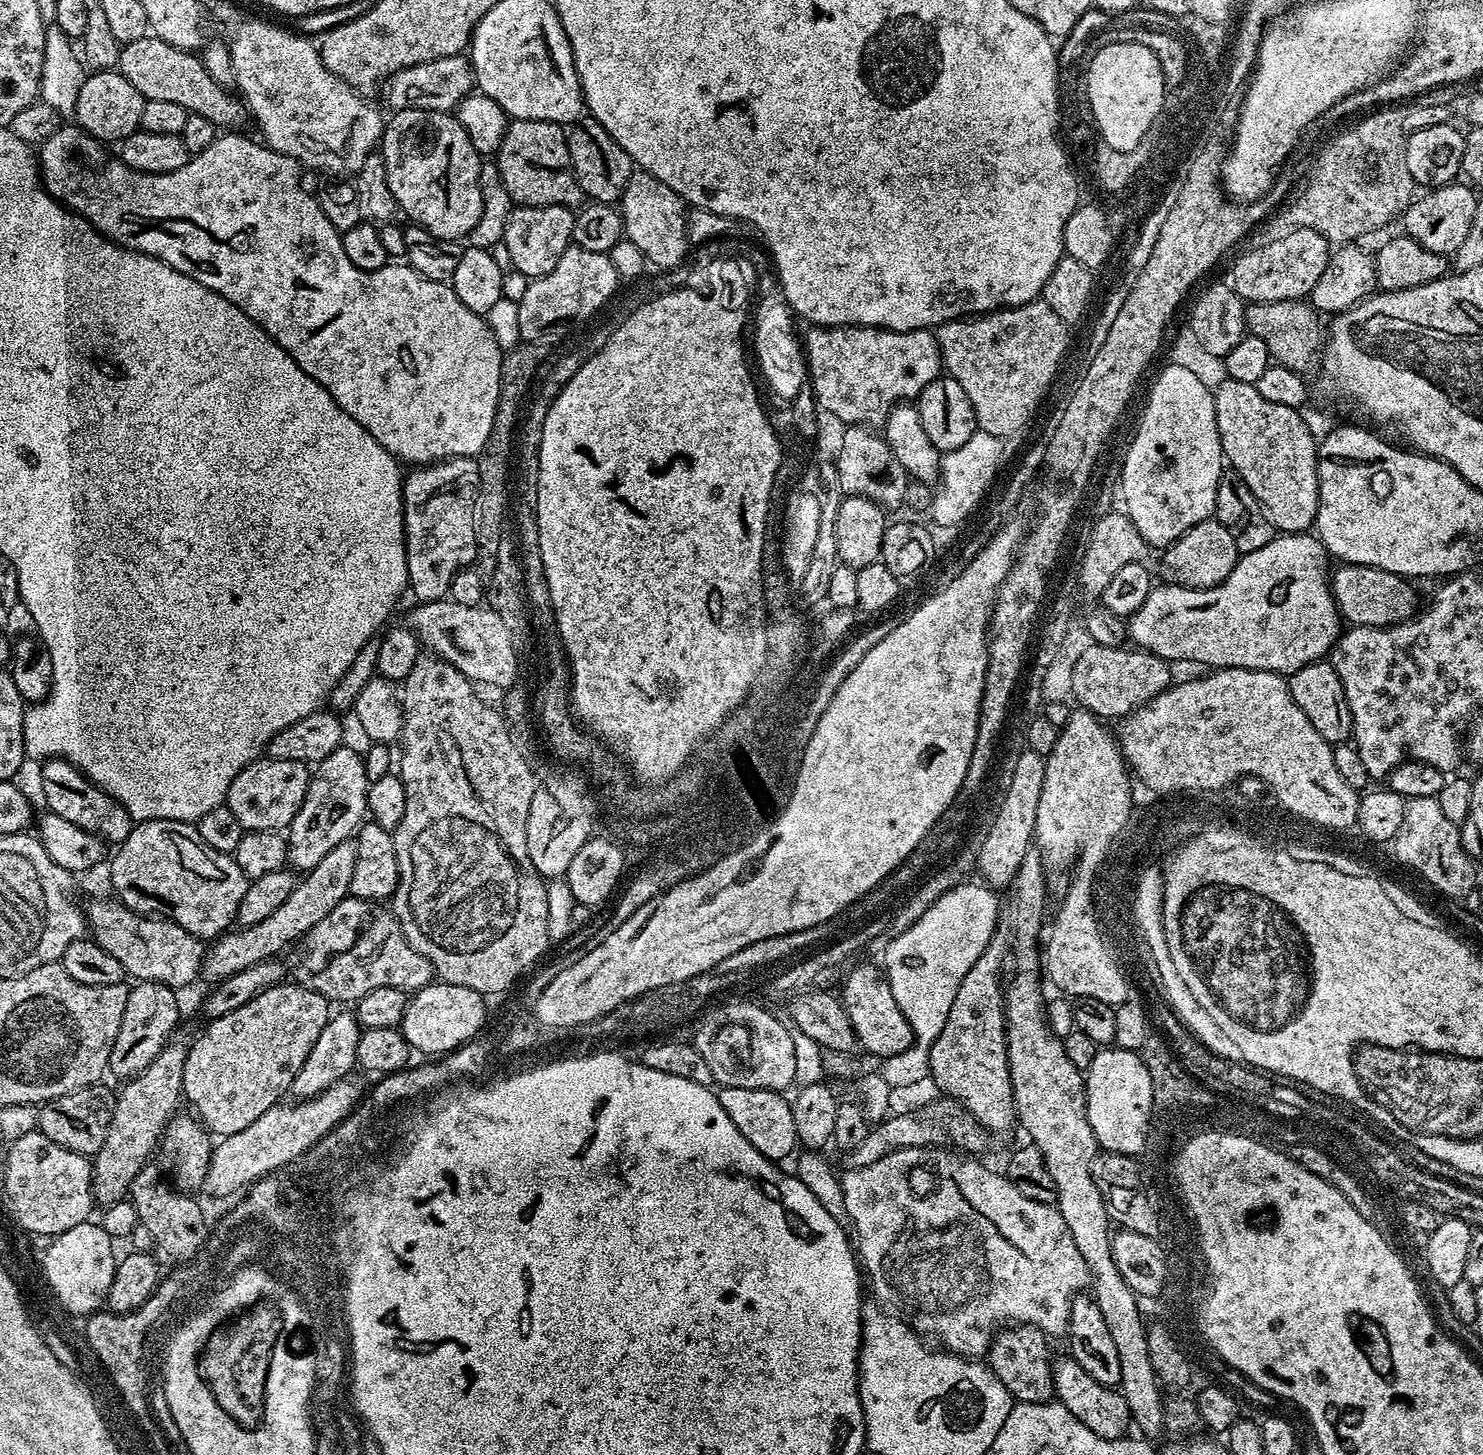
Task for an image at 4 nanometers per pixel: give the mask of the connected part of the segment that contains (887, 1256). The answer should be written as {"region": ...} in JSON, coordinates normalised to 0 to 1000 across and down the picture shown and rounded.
{"region":[[[626,788],[607,789],[597,793],[596,796],[593,796],[592,799],[589,799],[581,803],[571,803],[570,808],[566,809],[566,824],[569,829],[569,836],[575,841],[575,844],[577,846],[577,857],[579,858],[579,866],[581,869],[582,874],[585,874],[584,880],[588,882],[588,888],[591,891],[594,897],[609,903],[614,908],[616,913],[621,917],[631,915],[631,918],[635,921],[636,926],[639,929],[645,930],[647,933],[664,933],[666,931],[666,928],[669,924],[671,913],[674,910],[682,910],[682,911],[696,911],[697,913],[701,913],[702,915],[707,919],[718,918],[720,915],[720,908],[717,907],[717,885],[712,885],[712,881],[706,878],[706,875],[702,874],[698,869],[694,868],[690,863],[688,863],[688,860],[681,856],[671,844],[670,841],[665,836],[659,837],[657,834],[657,828],[649,822],[645,815],[639,811],[639,808],[634,808],[631,803],[628,803],[628,795],[626,795]]]}

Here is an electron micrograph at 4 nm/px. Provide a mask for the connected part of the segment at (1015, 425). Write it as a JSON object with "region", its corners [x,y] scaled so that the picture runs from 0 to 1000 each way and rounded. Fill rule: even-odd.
{"region":[[[703,205],[696,206],[693,209],[688,209],[685,212],[672,212],[671,214],[665,214],[659,216],[655,219],[648,219],[641,220],[634,223],[630,226],[630,230],[631,236],[634,238],[634,246],[635,253],[639,258],[643,260],[643,263],[646,263],[646,265],[649,265],[649,268],[651,268],[651,274],[654,274],[654,279],[657,279],[657,285],[658,285],[659,295],[664,296],[665,298],[669,298],[675,301],[682,300],[696,285],[699,283],[699,280],[701,278],[701,274],[707,269],[707,266],[709,264],[709,260],[712,258],[712,255],[715,253],[715,247],[717,245],[717,241],[720,239],[720,227],[721,223],[716,219],[711,216],[711,213],[708,212]]]}

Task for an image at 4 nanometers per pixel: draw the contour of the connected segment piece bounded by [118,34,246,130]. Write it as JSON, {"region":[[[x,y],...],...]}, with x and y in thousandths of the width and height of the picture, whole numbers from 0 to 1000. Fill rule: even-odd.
{"region":[[[100,23],[93,26],[93,29],[83,31],[81,34],[80,49],[98,69],[107,67],[120,70],[120,73],[125,74],[127,78],[136,78],[136,81],[146,86],[146,89],[156,89],[154,88],[156,85],[160,85],[166,80],[163,67],[148,58],[140,50],[139,45],[131,35],[115,32],[115,29],[109,29],[106,25]]]}

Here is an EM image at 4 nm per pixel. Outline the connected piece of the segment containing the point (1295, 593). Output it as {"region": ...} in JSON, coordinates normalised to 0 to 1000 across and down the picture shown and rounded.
{"region":[[[860,367],[850,378],[837,381],[829,396],[817,404],[799,404],[786,400],[777,403],[773,414],[760,427],[763,442],[788,455],[802,454],[804,456],[815,456],[817,460],[842,459],[870,465],[878,458],[893,453],[904,436],[905,424],[898,410],[895,387],[893,373],[887,368]]]}

